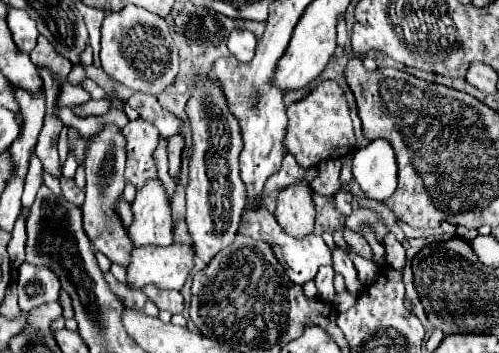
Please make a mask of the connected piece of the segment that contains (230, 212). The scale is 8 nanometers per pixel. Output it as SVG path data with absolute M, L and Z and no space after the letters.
M205 76L197 78L193 84L193 98L187 102L187 116L193 128L193 154L189 164L191 178L185 190L187 226L195 246L195 256L209 264L219 250L233 244L241 210L247 202L247 192L239 178L239 152L243 148L243 138L237 118L229 112L219 84Z

